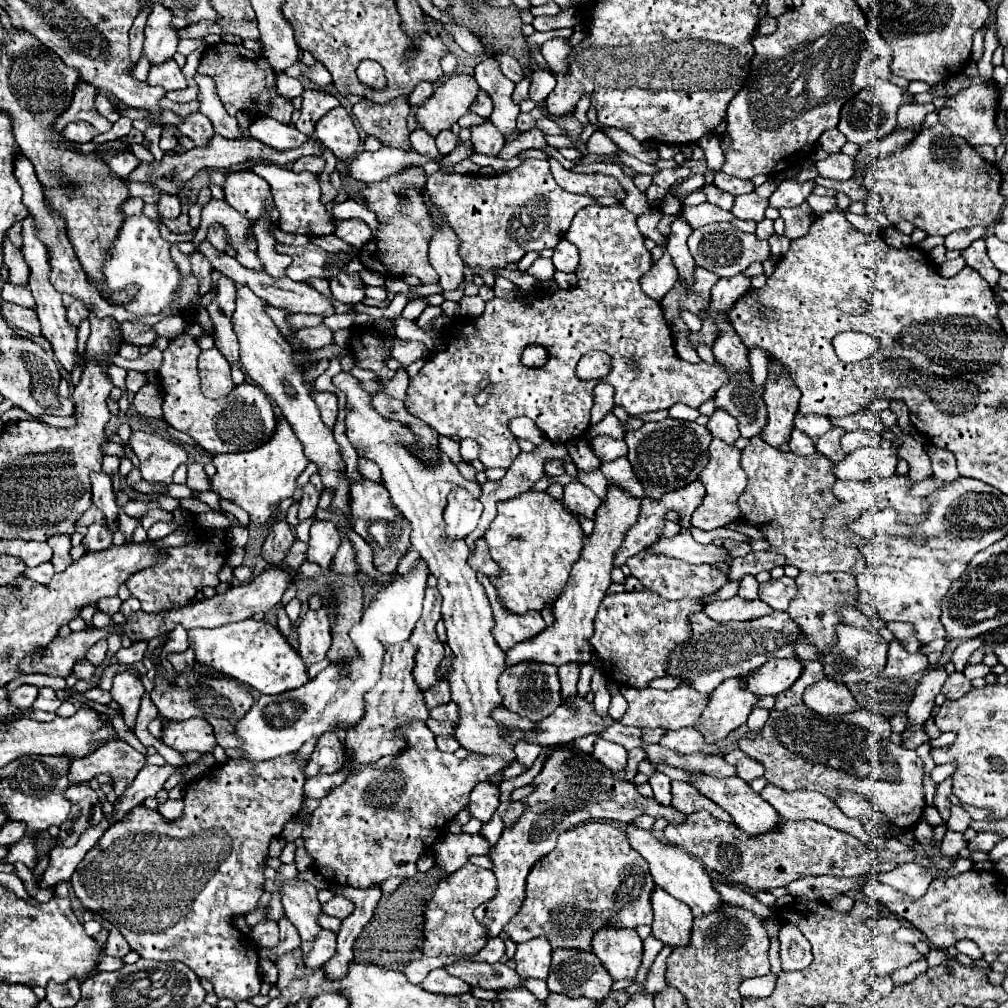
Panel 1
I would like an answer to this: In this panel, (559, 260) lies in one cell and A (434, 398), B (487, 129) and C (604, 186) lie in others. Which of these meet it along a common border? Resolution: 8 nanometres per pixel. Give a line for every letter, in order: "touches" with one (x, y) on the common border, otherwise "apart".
A: touches (577, 251)
B: apart
C: apart

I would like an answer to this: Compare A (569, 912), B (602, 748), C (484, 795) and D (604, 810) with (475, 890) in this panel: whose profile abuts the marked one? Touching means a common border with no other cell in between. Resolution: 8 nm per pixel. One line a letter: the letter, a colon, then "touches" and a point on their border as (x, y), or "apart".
A: apart
B: apart
C: apart
D: touches (483, 903)

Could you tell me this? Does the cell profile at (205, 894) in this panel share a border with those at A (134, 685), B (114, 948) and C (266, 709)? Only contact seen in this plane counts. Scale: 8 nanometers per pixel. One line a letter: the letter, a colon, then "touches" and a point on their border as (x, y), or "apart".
A: apart
B: touches (121, 935)
C: touches (268, 759)

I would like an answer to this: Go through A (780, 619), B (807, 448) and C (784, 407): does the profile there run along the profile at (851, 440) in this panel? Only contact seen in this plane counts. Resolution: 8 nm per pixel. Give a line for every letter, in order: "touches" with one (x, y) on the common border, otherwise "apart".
A: apart
B: apart
C: apart

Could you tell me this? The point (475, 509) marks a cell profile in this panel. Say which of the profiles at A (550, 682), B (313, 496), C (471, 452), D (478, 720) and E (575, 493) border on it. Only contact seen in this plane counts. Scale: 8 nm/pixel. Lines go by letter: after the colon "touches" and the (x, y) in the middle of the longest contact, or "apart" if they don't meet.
A: apart
B: apart
C: apart
D: touches (449, 492)
E: apart

